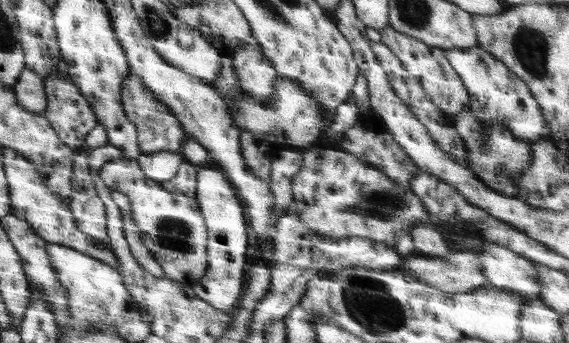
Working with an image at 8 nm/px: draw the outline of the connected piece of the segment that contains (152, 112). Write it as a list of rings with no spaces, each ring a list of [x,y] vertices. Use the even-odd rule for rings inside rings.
[[[132,73],[125,77],[124,89],[121,90],[121,103],[124,105],[126,117],[137,127],[137,139],[142,154],[158,153],[158,151],[182,153],[182,145],[187,137],[180,120],[149,88],[143,86],[140,78]]]

